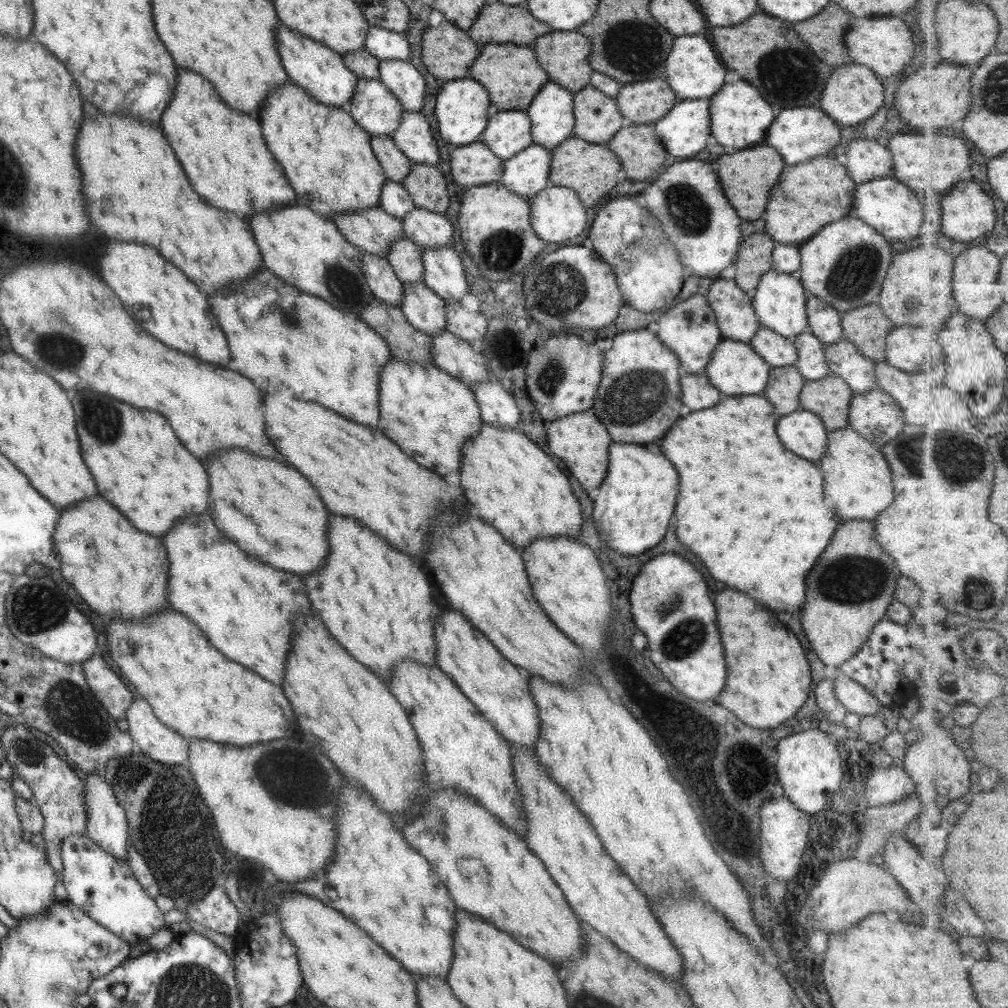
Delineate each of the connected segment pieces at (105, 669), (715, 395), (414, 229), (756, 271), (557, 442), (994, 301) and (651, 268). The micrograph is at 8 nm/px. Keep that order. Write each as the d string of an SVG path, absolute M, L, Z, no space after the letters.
M93 654L82 663L83 677L102 709L115 721L124 719L133 694L109 666Z
M680 373L679 388L683 414L703 410L707 406L715 406L715 402L719 402L719 396L722 396L707 380L706 376Z
M414 206L399 220L404 238L422 248L441 248L445 244L453 244L452 225L444 215Z
M751 234L743 238L734 260L734 283L742 292L753 294L759 277L772 270L774 244L765 234Z
M591 410L571 413L551 421L546 430L546 443L547 448L563 461L565 468L585 492L597 488L603 482L608 464L608 446L612 442L609 433Z
M969 248L961 256L954 254L954 298L958 302L958 311L987 320L1003 304L1001 286L998 283L999 270L1002 268L1002 254L991 251L991 248Z
M619 198L605 204L591 222L589 242L602 261L611 266L627 306L639 312L658 313L661 306L670 306L680 293L686 271L679 263L678 252L642 204L635 204L631 198Z

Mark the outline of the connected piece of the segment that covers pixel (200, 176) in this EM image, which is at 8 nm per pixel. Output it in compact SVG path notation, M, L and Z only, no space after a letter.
M177 70L175 96L161 114L161 132L181 162L191 188L209 206L249 218L257 212L296 205L296 194L289 188L279 164L267 152L259 124L229 110L201 76Z

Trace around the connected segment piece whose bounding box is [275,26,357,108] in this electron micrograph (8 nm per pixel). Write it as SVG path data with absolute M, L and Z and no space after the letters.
M283 26L275 28L275 40L277 40L277 52L281 58L281 66L285 68L291 82L295 82L295 86L303 88L307 94L311 94L317 102L323 102L325 106L347 107L353 96L357 77L343 64L340 54L327 48L321 42L289 32Z

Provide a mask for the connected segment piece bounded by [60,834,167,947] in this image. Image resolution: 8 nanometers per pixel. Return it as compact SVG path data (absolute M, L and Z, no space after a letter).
M73 834L63 839L60 847L60 875L67 893L66 902L83 911L91 920L131 947L147 940L160 928L167 928L163 913L155 905L155 900L139 886L127 862L106 854L85 834Z

